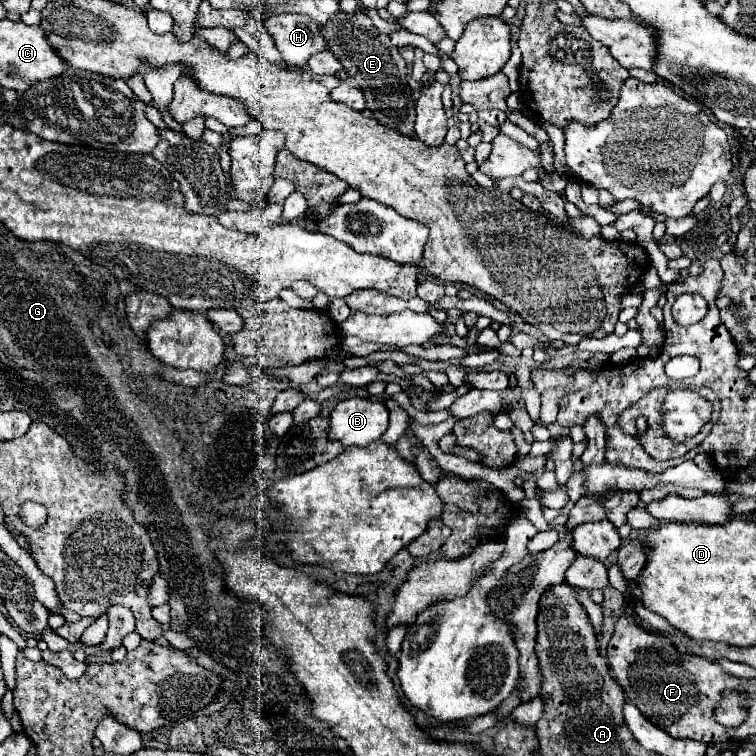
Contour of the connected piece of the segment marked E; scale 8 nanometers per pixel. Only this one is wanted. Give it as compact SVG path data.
M339 13L331 19L331 23L323 25L323 35L329 43L329 51L333 51L347 73L355 79L357 87L363 89L367 97L367 107L373 111L373 117L389 127L399 131L401 135L415 137L415 103L413 103L413 87L407 81L405 59L399 55L397 47L391 39L379 33L367 13Z

